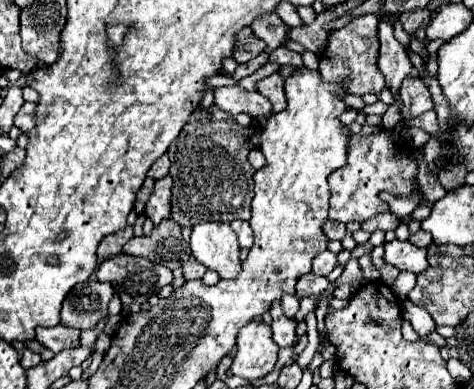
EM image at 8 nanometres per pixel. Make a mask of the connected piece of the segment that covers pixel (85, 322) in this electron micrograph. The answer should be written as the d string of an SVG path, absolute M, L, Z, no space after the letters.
M90 278L84 284L76 284L62 304L62 324L78 330L92 330L106 314L108 302L114 290L110 284L102 284Z

